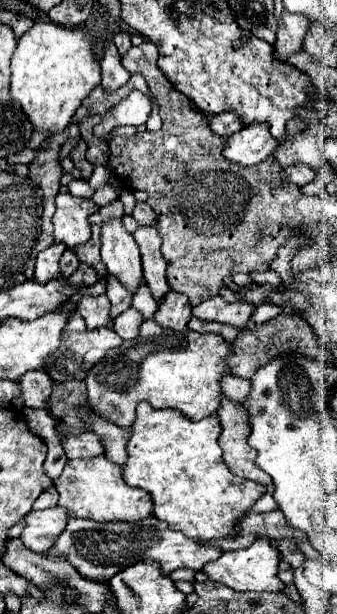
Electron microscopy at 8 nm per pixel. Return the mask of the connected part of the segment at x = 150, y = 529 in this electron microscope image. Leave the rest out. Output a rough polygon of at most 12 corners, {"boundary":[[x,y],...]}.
{"boundary":[[74,516],[44,552],[108,582],[142,560],[200,572],[218,546],[166,522]]}

